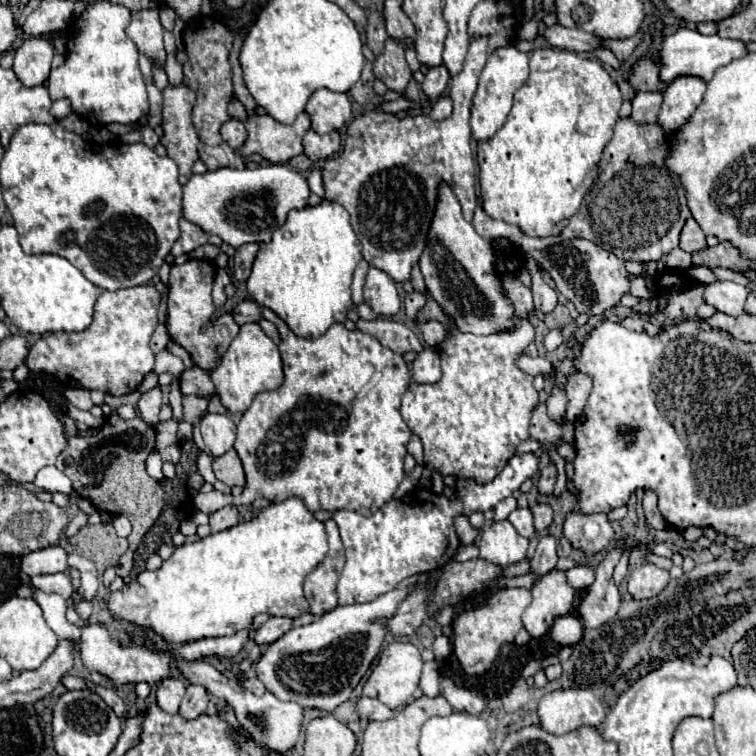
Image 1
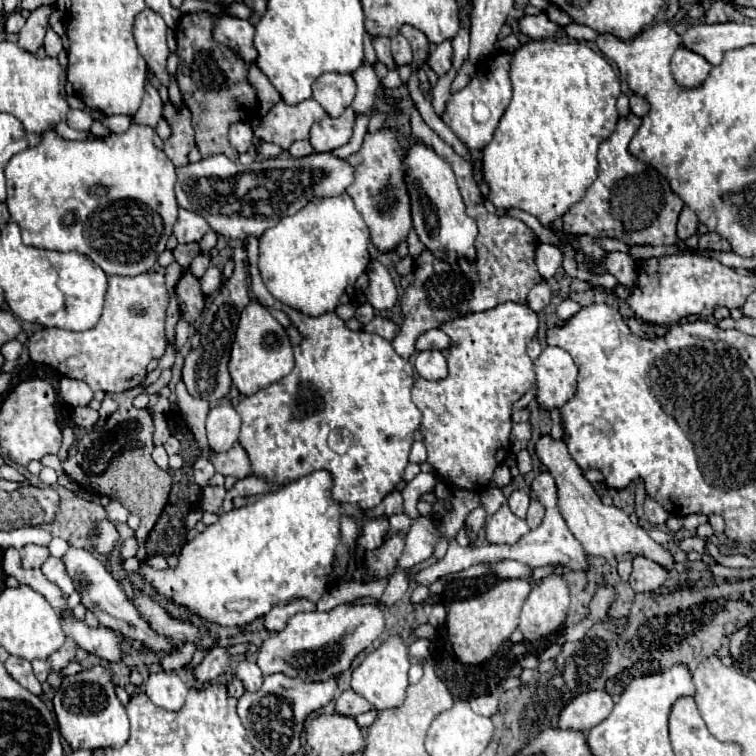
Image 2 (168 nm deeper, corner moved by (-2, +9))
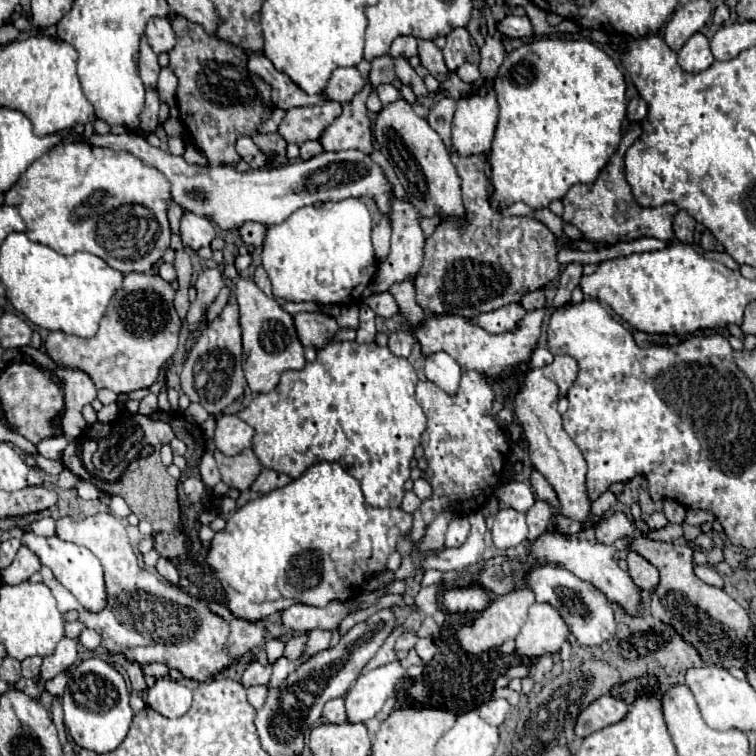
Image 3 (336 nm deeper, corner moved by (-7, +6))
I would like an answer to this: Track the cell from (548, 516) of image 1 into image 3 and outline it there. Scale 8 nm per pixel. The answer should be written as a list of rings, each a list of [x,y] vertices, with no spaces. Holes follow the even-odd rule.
[[[536,500],[536,504],[526,512],[526,522],[528,522],[528,540],[536,540],[548,526],[550,520],[550,508],[546,502]]]

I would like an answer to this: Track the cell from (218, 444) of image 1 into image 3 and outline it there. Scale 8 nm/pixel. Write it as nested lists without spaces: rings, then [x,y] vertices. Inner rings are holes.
[[[224,412],[216,420],[214,442],[216,442],[216,448],[226,456],[236,456],[242,450],[250,448],[252,436],[254,436],[254,430],[244,420],[240,420],[236,414]]]

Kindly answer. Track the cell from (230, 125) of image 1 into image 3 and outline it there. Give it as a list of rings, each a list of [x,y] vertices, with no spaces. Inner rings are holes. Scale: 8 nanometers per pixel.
[[[242,136],[242,138],[236,140],[236,152],[238,152],[246,162],[250,162],[250,160],[256,156],[258,146],[252,142],[250,136]]]

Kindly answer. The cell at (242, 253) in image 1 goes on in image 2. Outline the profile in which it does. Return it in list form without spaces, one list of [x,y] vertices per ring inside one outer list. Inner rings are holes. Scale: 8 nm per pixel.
[[[235,247],[233,249],[233,261],[235,261],[233,277],[225,283],[223,289],[219,289],[219,293],[213,297],[213,303],[203,313],[201,345],[197,349],[189,351],[189,355],[185,357],[185,363],[183,363],[183,371],[181,371],[181,379],[187,387],[187,391],[193,397],[201,397],[209,403],[221,401],[231,391],[233,383],[231,383],[231,375],[229,375],[229,369],[227,369],[227,363],[229,363],[229,357],[231,357],[231,343],[235,339],[235,329],[237,329],[237,323],[239,323],[239,315],[241,315],[243,307],[249,303],[249,291],[247,291],[249,287],[247,287],[247,281],[245,281],[249,263],[247,263],[245,247]]]

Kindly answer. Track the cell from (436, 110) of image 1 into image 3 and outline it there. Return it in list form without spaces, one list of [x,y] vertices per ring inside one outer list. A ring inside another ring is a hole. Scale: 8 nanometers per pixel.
[[[464,62],[464,64],[456,70],[456,74],[460,76],[460,80],[464,80],[464,82],[468,82],[468,84],[474,84],[474,82],[480,78],[480,70],[478,70],[478,66],[472,64],[472,62]]]

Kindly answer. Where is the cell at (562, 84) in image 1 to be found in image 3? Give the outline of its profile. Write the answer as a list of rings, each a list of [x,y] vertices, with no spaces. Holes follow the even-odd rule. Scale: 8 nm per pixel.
[[[539,37],[530,44],[524,44],[516,50],[512,50],[504,64],[498,70],[498,76],[494,80],[494,90],[498,94],[498,104],[500,104],[500,116],[498,116],[498,126],[496,126],[496,136],[492,140],[492,150],[488,154],[488,162],[492,166],[492,184],[494,184],[494,198],[500,206],[512,206],[516,202],[524,202],[534,210],[542,210],[548,208],[550,202],[554,200],[562,200],[566,196],[566,192],[570,190],[570,186],[574,184],[588,184],[594,182],[596,176],[600,174],[600,170],[606,166],[606,162],[610,160],[610,156],[614,154],[614,150],[618,148],[620,136],[622,136],[622,120],[625,119],[627,111],[626,99],[626,81],[623,72],[618,70],[618,66],[614,64],[614,60],[600,50],[592,41],[581,38],[578,40],[566,39],[564,37],[549,38]]]

